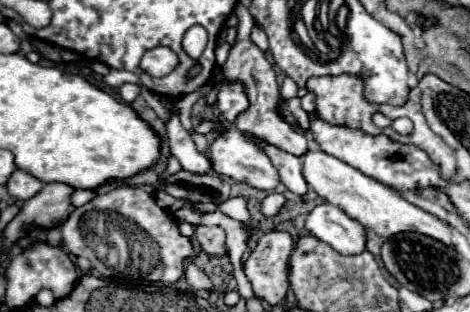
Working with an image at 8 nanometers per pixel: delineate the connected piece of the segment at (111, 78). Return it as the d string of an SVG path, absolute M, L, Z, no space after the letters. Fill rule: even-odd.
M110 71L106 75L106 83L112 85L112 87L120 87L124 83L138 83L140 85L140 79L134 75L134 73L128 73L128 71Z

